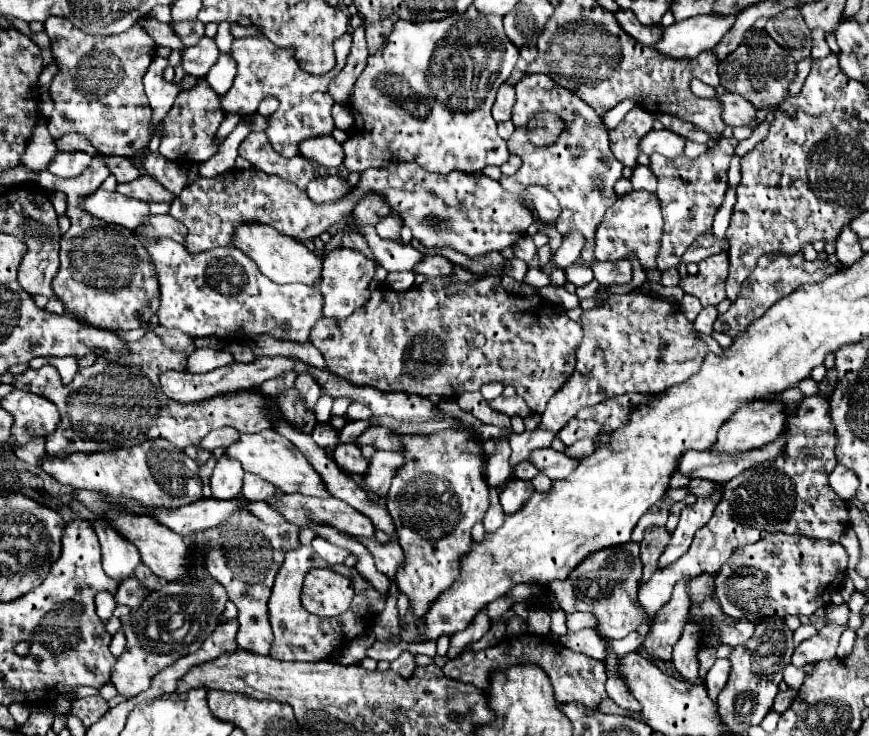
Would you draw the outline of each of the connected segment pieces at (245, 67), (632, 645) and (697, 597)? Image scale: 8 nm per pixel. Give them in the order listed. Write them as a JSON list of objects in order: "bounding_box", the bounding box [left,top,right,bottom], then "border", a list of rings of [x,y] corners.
[{"bounding_box":[219,32,351,158],"border":[[[347,32],[341,38],[337,38],[333,42],[333,48],[337,54],[337,66],[327,74],[315,76],[315,74],[305,72],[299,66],[293,48],[275,46],[265,36],[251,36],[251,38],[233,40],[231,54],[239,66],[237,66],[237,76],[233,80],[233,86],[229,88],[227,94],[219,96],[223,112],[225,114],[239,114],[239,116],[253,114],[263,98],[275,96],[281,102],[281,106],[271,116],[273,120],[269,120],[269,126],[267,126],[269,140],[271,140],[275,152],[279,152],[281,156],[285,156],[285,158],[297,156],[299,154],[297,144],[303,138],[331,134],[331,130],[333,130],[331,106],[335,104],[335,100],[327,92],[327,84],[345,66],[345,58],[347,58],[349,48],[351,48],[351,34]]]},{"bounding_box":[611,636,643,656],"border":[[[637,636],[635,640],[611,640],[611,650],[615,650],[615,654],[623,656],[623,654],[629,654],[629,652],[635,652],[641,644],[643,644],[643,636]]]},{"bounding_box":[689,576,713,602],"border":[[[697,576],[689,582],[689,596],[691,602],[703,602],[703,598],[713,592],[713,578],[711,576]]]}]

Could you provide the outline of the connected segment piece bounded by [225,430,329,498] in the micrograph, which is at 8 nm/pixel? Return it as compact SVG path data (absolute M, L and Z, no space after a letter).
M265 430L263 434L241 434L237 442L225 448L225 456L231 460L239 460L245 472L257 474L285 494L303 494L317 498L329 496L323 480L319 478L319 474L315 474L315 470L311 470L311 464L307 464L303 454L299 454L299 450L295 450L295 446L291 446L291 442L275 430Z

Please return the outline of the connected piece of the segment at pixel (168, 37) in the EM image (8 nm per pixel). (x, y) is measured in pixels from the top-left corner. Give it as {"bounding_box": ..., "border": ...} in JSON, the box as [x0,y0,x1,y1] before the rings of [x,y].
{"bounding_box":[141,16,185,52],"border":[[[145,16],[141,22],[143,22],[143,26],[147,26],[147,30],[151,30],[151,34],[153,34],[153,38],[155,38],[157,46],[167,46],[167,48],[179,50],[179,52],[185,50],[181,38],[177,36],[177,32],[173,30],[171,24],[159,22],[159,20],[151,18],[151,16]]]}

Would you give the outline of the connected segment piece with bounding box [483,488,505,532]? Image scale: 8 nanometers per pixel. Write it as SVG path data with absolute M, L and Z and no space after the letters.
M495 488L489 490L489 496L491 496L491 506L487 510L487 516L483 518L483 526L485 526L485 532L495 532L497 528L503 526L505 514L503 514L503 508L499 506L499 496L495 494Z

